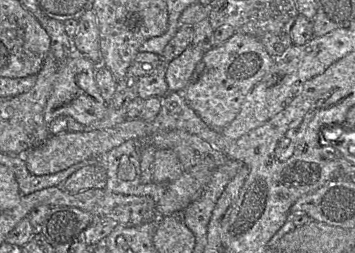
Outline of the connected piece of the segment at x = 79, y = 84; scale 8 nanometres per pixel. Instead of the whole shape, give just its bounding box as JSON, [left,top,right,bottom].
[44,48,106,126]

